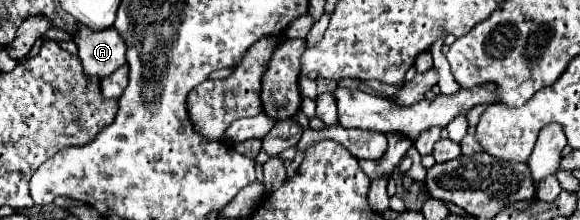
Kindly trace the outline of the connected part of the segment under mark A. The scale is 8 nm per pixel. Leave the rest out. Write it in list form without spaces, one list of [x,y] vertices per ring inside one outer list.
[[[79,26],[79,32],[73,36],[73,42],[79,48],[79,58],[87,76],[105,78],[113,74],[119,66],[125,66],[125,42],[111,26],[107,30],[91,30]]]

